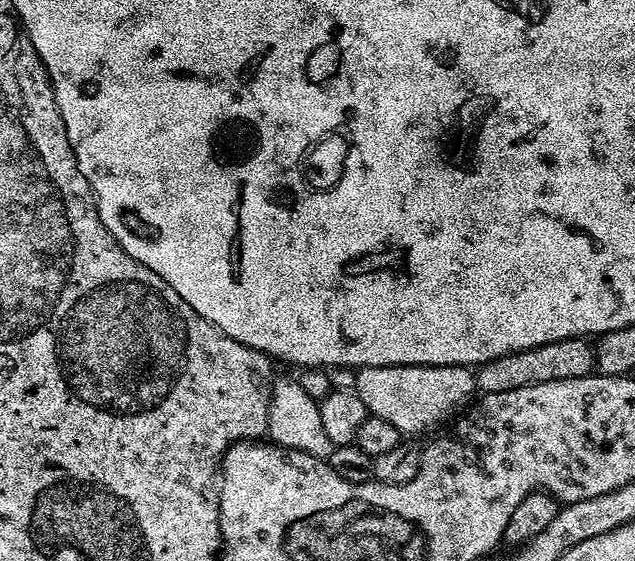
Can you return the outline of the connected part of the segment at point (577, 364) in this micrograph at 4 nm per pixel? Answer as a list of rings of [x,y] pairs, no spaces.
[[[587,339],[563,340],[504,355],[500,359],[479,365],[475,371],[476,386],[481,393],[502,393],[505,390],[520,389],[526,385],[590,376],[593,375],[595,368],[596,354],[593,345]]]

